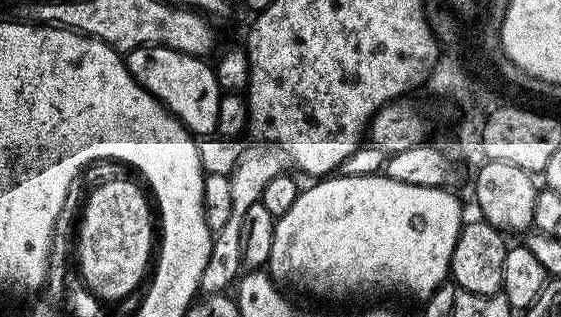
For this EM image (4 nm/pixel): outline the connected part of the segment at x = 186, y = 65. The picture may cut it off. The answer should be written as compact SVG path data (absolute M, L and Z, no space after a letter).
M135 50L129 53L128 60L134 67L136 82L147 88L191 134L210 138L217 133L220 98L224 93L218 87L218 74L213 67L194 68L195 57L169 50Z

